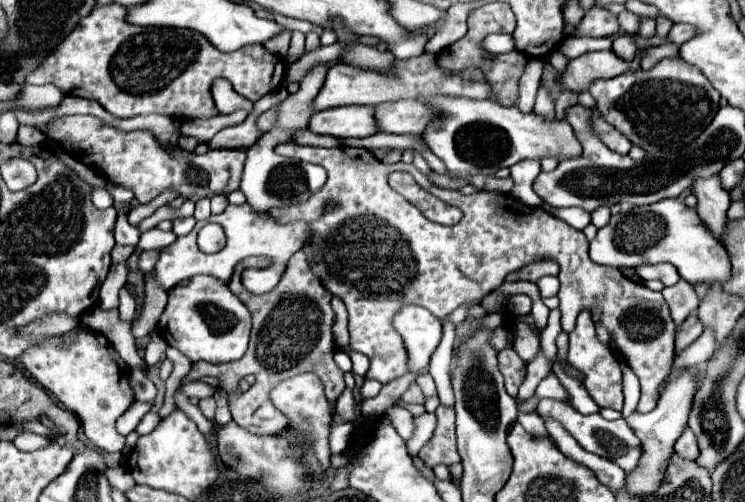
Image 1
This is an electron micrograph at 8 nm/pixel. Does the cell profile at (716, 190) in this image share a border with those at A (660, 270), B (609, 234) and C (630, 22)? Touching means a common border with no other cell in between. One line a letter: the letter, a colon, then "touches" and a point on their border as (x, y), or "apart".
A: apart
B: touches (707, 227)
C: apart

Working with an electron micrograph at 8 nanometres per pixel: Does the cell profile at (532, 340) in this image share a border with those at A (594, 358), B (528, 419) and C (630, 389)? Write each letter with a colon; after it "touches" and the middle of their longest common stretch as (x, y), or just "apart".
A: apart
B: apart
C: apart

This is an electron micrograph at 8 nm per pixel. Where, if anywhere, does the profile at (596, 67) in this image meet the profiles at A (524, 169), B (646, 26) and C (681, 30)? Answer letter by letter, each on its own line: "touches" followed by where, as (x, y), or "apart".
A: apart
B: apart
C: apart

